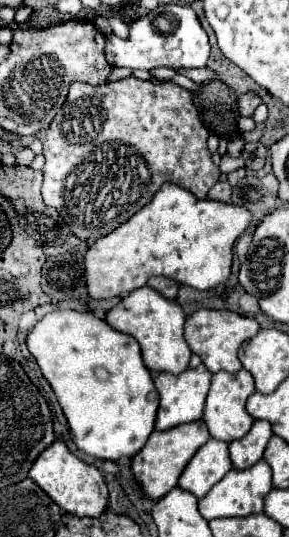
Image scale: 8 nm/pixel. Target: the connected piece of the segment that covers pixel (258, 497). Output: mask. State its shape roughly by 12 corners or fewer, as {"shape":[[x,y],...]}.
{"shape":[[270,465],[228,471],[206,497],[200,513],[246,517],[262,513],[272,489]]}

